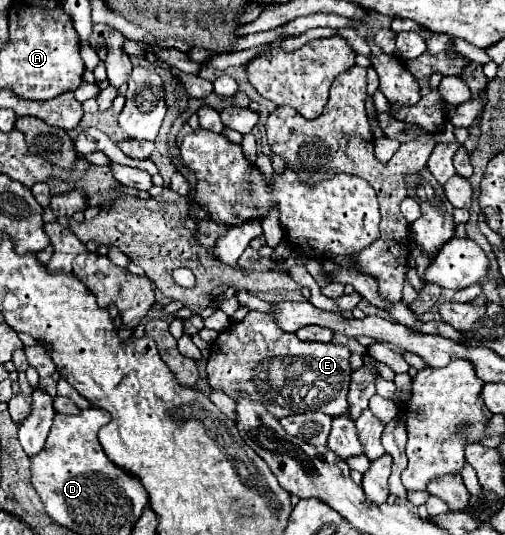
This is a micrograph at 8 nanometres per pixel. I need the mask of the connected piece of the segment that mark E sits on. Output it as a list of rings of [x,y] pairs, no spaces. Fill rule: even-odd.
[[[249,311],[243,321],[231,323],[225,331],[219,333],[217,341],[213,341],[211,357],[207,361],[207,379],[213,389],[229,395],[231,399],[237,399],[241,395],[253,397],[253,401],[265,405],[265,409],[269,409],[269,413],[277,419],[307,411],[321,411],[331,417],[339,417],[347,413],[345,397],[351,379],[349,357],[351,353],[345,345],[299,341],[295,333],[285,333],[283,329],[279,329],[271,315]]]

